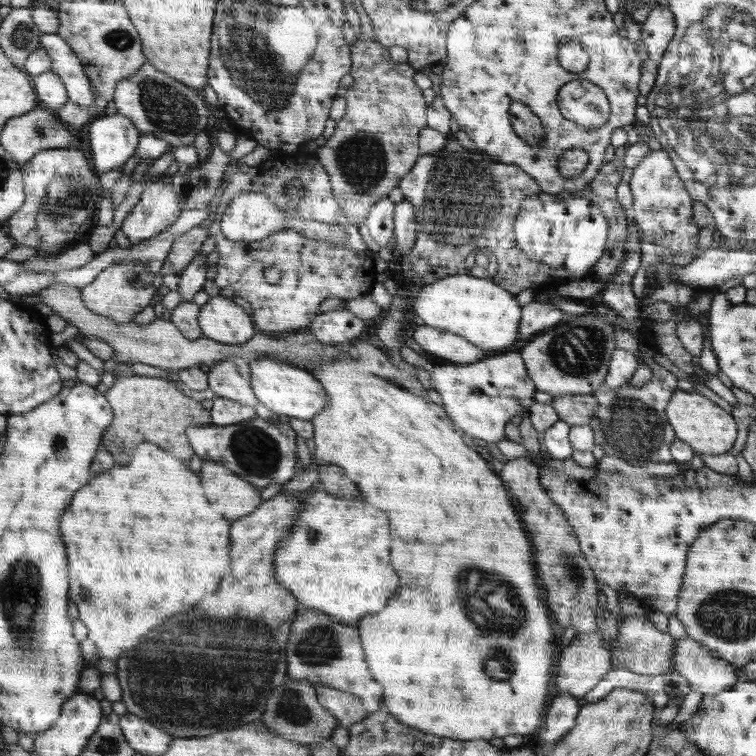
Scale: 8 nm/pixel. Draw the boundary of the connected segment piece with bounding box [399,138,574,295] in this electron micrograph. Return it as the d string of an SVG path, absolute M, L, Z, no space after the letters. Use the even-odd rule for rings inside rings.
M448 138L446 146L442 150L438 150L436 154L424 154L418 158L417 165L402 178L399 188L404 195L403 200L414 206L417 225L416 245L408 254L401 254L399 257L404 284L420 288L423 285L438 282L446 276L464 274L465 261L468 260L469 254L476 252L476 250L486 250L496 256L497 274L500 276L492 280L513 295L518 295L526 288L538 286L542 282L550 282L552 278L554 278L554 282L558 280L558 286L562 282L574 280L574 276L568 270L562 271L528 258L526 252L522 252L514 239L513 225L514 221L517 220L518 212L521 212L521 203L532 194L542 194L541 188L534 181L534 178L522 171L521 167L494 161L486 153L477 153L464 148L456 138Z

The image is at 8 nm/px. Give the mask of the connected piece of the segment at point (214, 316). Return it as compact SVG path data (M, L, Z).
M220 294L201 307L198 322L202 334L218 342L242 344L256 334L248 312Z

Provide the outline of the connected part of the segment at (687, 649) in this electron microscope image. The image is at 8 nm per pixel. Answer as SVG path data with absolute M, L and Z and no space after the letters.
M690 637L675 640L673 672L684 676L692 691L703 696L730 691L737 684L738 669Z

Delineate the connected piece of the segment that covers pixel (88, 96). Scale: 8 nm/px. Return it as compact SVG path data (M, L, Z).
M41 33L40 46L44 48L51 58L50 71L60 75L65 83L70 102L74 107L82 106L96 116L96 102L92 95L90 79L82 70L82 63L74 54L73 48L58 33Z

